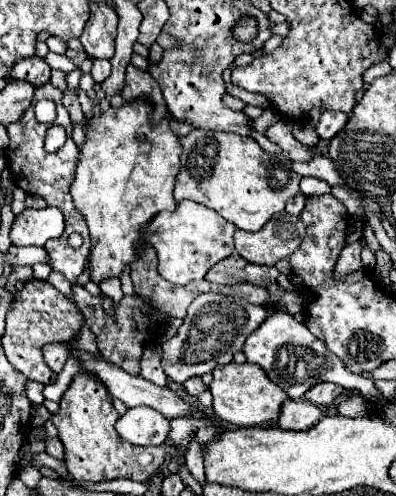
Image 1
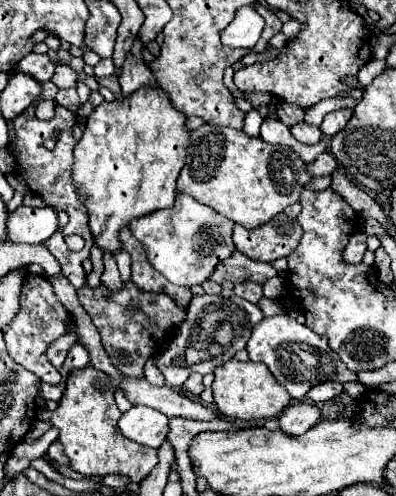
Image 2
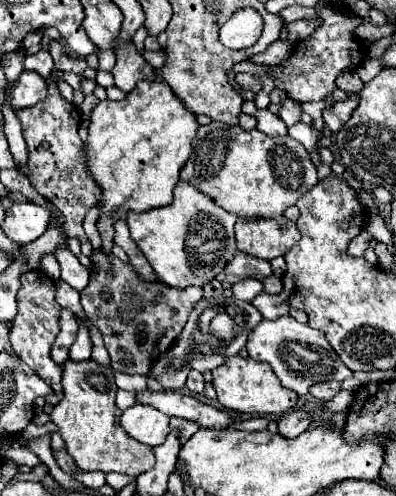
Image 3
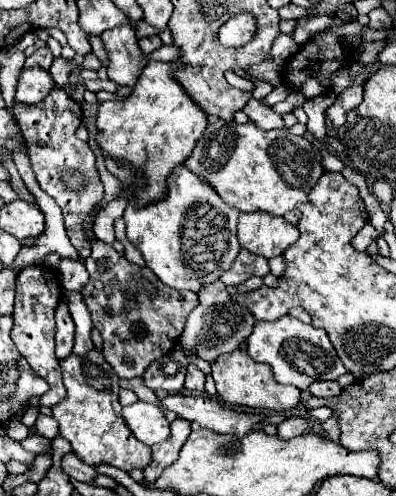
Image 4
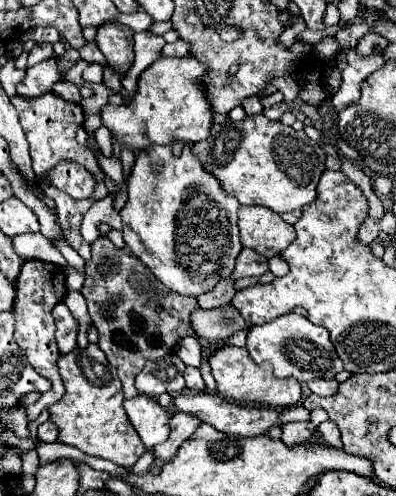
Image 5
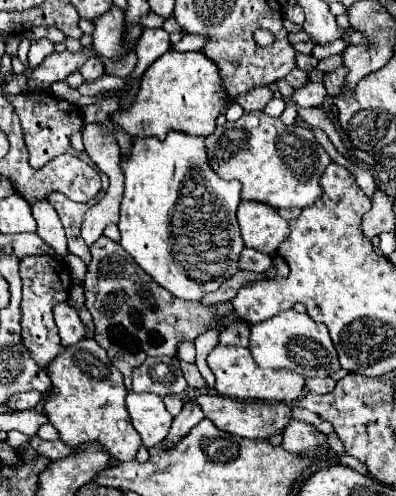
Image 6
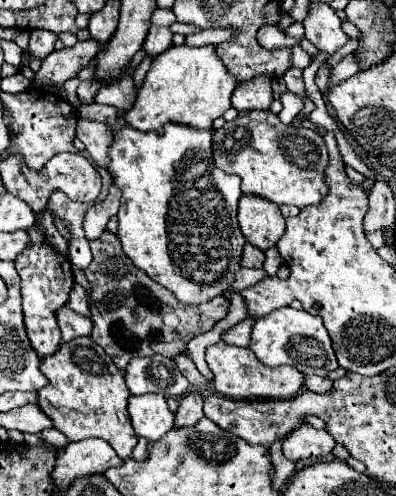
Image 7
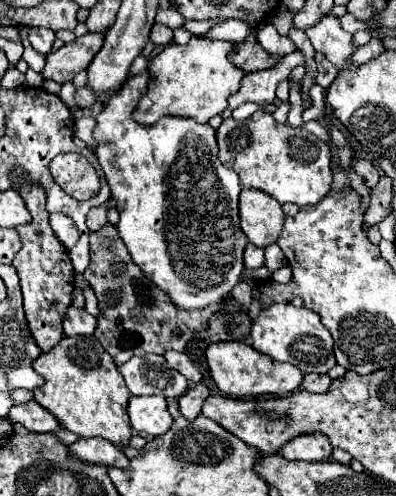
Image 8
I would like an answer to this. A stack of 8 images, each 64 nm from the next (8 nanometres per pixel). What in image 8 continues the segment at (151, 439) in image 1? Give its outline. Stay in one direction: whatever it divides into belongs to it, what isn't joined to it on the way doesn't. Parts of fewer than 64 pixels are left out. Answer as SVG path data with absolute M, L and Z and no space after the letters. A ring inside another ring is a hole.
M132 396L128 404L132 428L140 436L162 436L172 426L172 416L164 396Z

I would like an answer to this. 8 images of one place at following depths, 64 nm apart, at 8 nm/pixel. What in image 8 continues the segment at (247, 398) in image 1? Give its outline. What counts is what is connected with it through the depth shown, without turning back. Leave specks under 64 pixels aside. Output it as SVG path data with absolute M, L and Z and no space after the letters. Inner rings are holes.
M216 342L206 348L206 362L210 368L210 376L216 388L230 398L246 398L260 394L292 394L302 384L302 372L284 362L270 360L268 356L256 352L250 344L244 342Z

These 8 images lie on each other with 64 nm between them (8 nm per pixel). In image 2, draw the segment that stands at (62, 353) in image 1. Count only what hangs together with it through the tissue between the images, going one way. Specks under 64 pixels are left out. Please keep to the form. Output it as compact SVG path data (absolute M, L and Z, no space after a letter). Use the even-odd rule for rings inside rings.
M72 326L72 328L70 328L70 332L68 332L66 336L58 338L56 342L52 342L52 344L48 346L46 356L48 356L48 360L50 360L50 364L52 364L54 368L58 368L58 370L60 370L60 366L62 366L62 364L64 364L64 360L66 360L68 350L74 346L74 340L76 340L76 328Z

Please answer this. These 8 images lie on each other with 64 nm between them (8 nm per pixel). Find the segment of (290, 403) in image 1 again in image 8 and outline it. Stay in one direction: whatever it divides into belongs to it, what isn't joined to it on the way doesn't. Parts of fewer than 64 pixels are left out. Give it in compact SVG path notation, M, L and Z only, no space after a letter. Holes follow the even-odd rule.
M308 432L304 436L296 436L282 446L280 454L286 460L304 460L304 462L320 462L330 458L332 444L322 432Z

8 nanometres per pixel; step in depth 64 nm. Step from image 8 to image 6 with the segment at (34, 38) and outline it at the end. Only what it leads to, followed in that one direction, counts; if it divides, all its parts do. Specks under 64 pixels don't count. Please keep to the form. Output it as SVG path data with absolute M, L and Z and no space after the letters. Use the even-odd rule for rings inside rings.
M46 38L44 40L36 40L36 42L32 42L30 52L28 52L28 64L30 66L38 66L52 52L54 52L54 44L50 40L46 40Z

